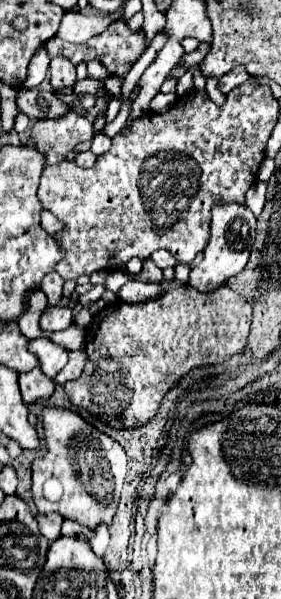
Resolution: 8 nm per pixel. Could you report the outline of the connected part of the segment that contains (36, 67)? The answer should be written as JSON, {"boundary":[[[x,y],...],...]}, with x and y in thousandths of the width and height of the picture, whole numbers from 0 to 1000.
{"boundary":[[[135,82],[128,92],[114,95],[107,102],[107,112],[100,112],[100,132],[85,135],[85,145],[93,149],[121,149],[135,145],[157,129],[164,129],[164,119],[171,119],[171,109],[178,109],[178,95],[164,92],[164,82]]]}

